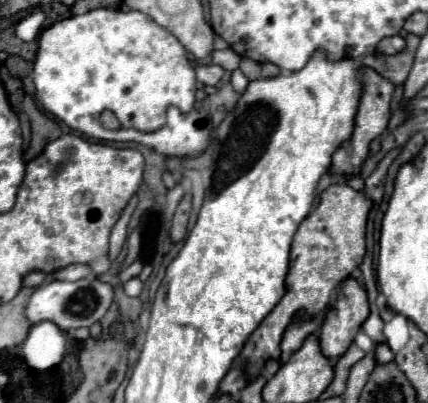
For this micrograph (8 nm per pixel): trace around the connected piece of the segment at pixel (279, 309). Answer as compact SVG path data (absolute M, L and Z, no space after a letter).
M333 183L321 193L319 207L305 217L299 225L293 245L291 245L291 263L285 281L285 295L279 305L261 321L261 325L253 331L249 341L245 343L241 357L247 367L249 379L255 379L265 359L277 359L281 355L279 343L285 327L293 321L299 309L305 309L307 315L319 315L329 303L339 285L353 273L355 267L361 265L365 257L365 225L367 215L371 211L373 201L361 191L351 189L345 183Z

